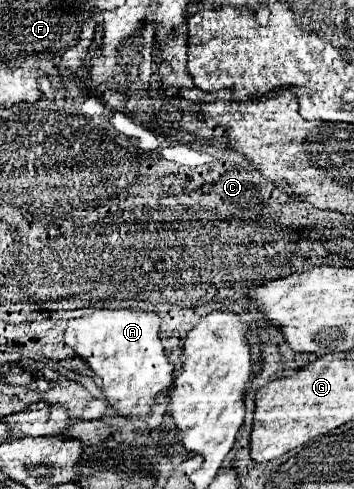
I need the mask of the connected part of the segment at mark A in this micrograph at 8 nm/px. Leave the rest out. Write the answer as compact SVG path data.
M131 308L123 310L93 310L89 316L75 318L67 322L65 342L83 358L93 374L99 378L99 386L103 390L105 400L115 408L117 416L125 416L131 420L145 420L157 408L157 396L167 392L167 386L173 382L173 364L167 360L165 350L159 340L159 316L149 312L137 312Z

